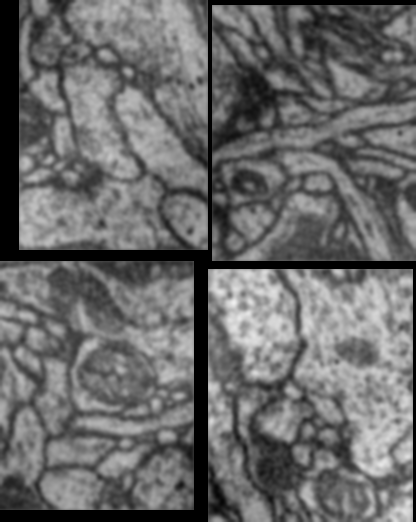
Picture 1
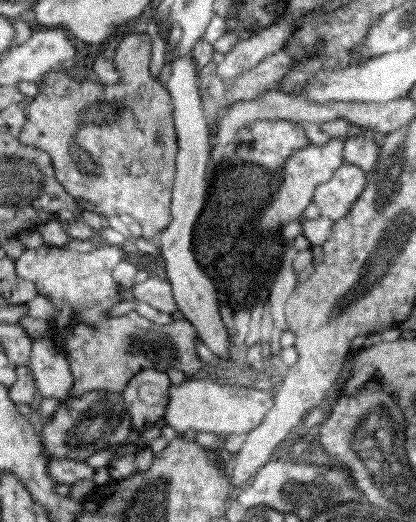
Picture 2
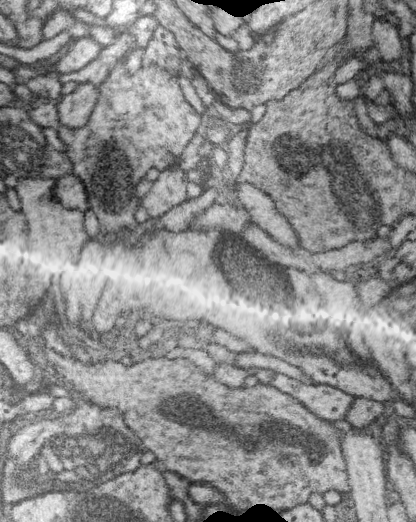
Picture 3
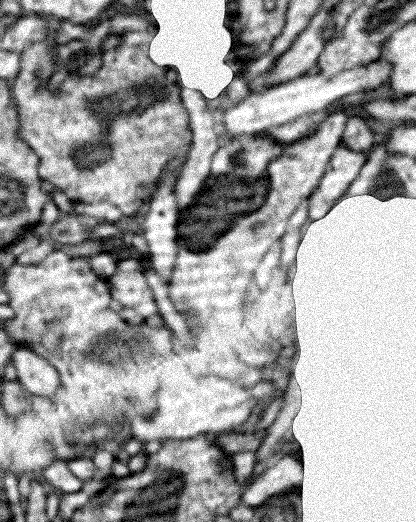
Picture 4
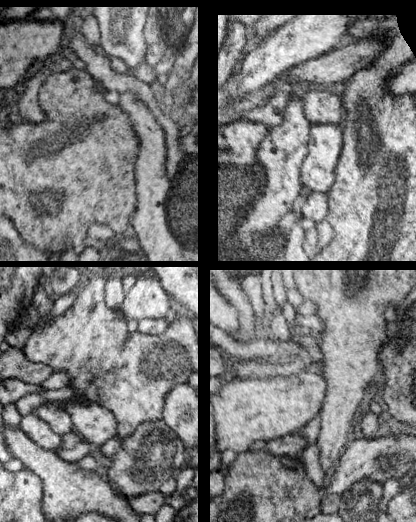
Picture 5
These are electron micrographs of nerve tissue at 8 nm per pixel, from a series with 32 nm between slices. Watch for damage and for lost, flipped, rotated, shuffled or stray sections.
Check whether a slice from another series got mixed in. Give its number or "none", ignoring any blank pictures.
1

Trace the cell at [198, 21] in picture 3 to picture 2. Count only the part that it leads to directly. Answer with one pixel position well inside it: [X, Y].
[6, 441]

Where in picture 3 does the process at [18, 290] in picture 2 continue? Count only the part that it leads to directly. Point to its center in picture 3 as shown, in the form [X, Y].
[164, 52]

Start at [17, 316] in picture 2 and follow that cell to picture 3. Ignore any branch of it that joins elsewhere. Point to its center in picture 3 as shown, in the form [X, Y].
[105, 36]

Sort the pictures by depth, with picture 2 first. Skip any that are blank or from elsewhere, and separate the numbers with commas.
2, 5, 4, 3

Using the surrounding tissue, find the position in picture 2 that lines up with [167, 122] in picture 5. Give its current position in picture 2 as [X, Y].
[212, 119]

